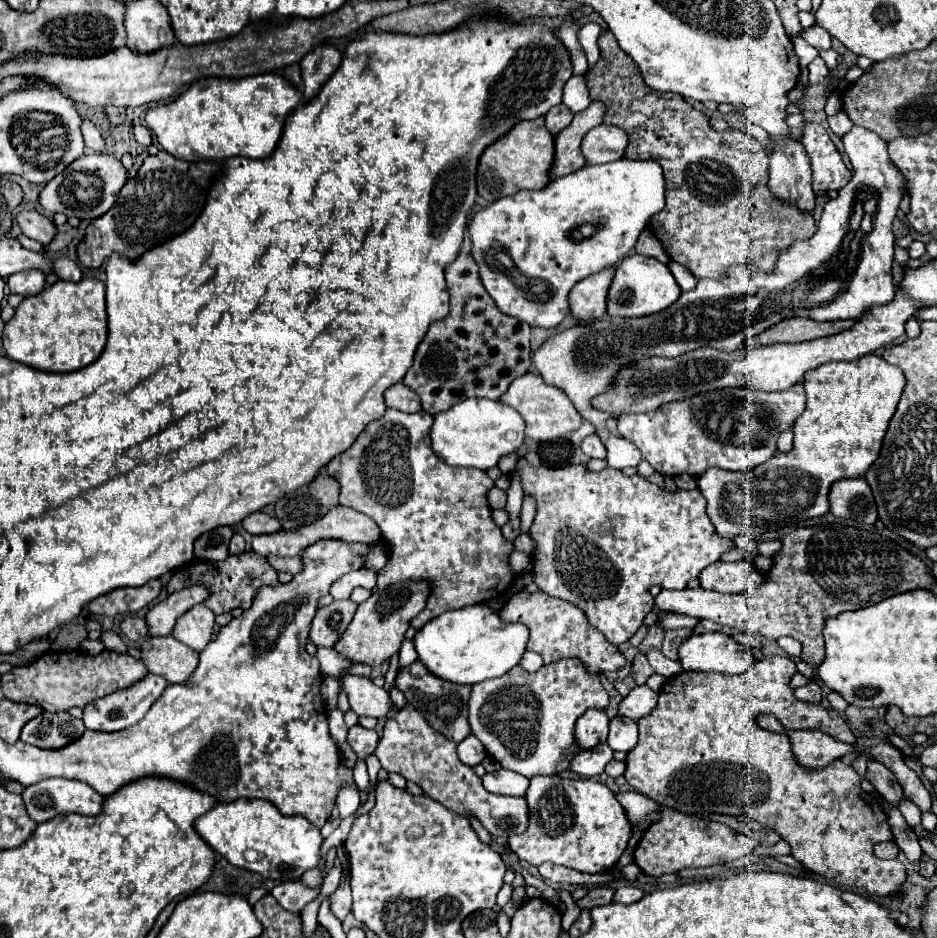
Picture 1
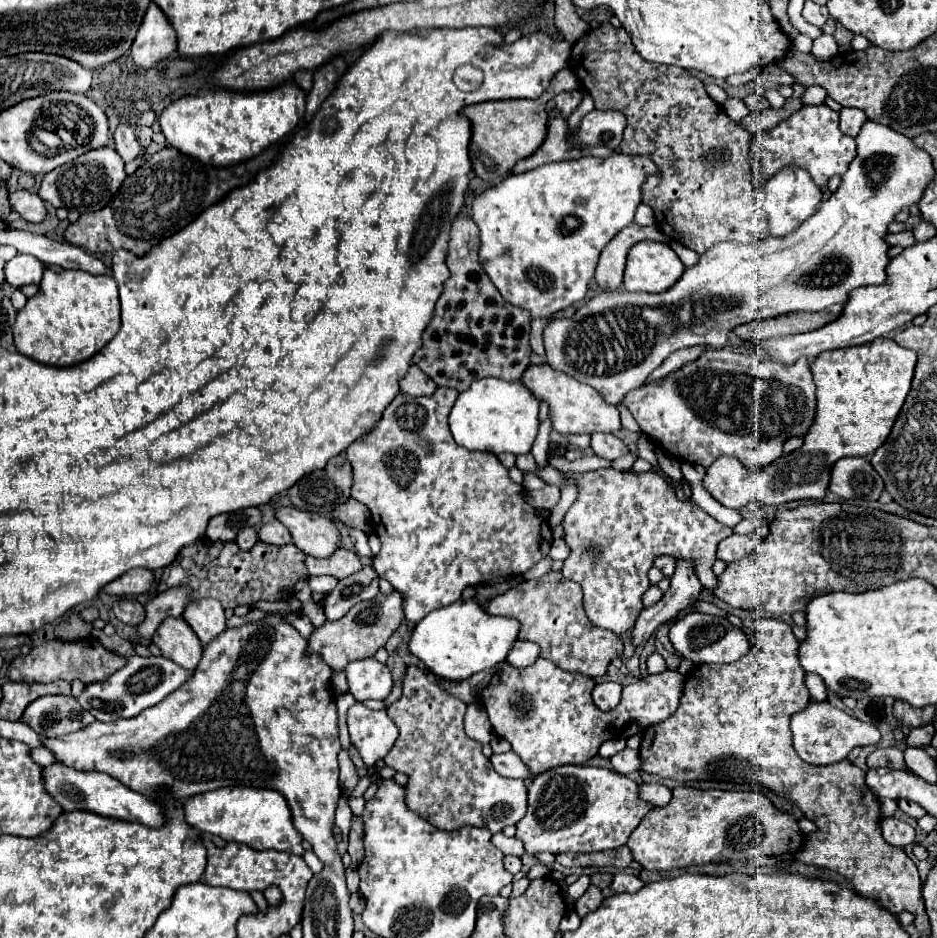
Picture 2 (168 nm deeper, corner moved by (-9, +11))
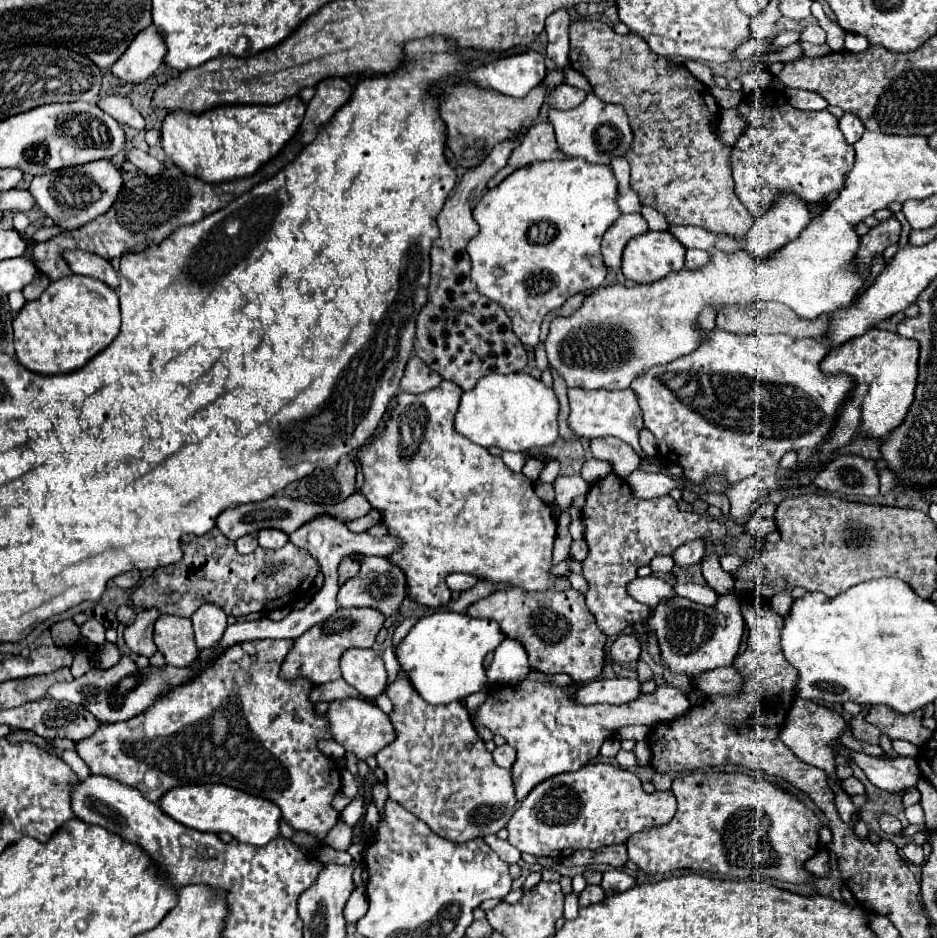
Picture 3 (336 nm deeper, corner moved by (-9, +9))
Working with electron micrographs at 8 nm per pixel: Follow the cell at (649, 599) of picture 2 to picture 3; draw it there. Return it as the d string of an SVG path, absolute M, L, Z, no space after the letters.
M650 575L650 577L646 577L646 579L640 579L640 577L634 579L634 581L628 585L628 593L630 593L636 601L648 605L650 609L656 609L658 605L668 603L668 599L672 601L672 599L676 597L674 587L668 585L666 581L662 581L660 577L654 577L654 575Z

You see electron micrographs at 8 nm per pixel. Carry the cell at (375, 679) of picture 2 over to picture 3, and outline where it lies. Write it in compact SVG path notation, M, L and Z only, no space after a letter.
M348 649L340 659L340 667L342 679L362 697L374 699L384 693L388 673L382 657L374 649Z

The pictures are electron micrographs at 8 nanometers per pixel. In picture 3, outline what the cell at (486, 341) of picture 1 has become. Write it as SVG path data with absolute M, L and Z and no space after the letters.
M518 141L502 143L500 147L494 147L492 153L488 155L488 159L480 167L474 167L474 169L466 171L466 175L458 183L454 195L444 203L444 207L438 215L440 239L432 247L432 279L430 279L430 287L428 287L428 303L424 305L424 309L420 311L420 315L416 319L416 327L418 327L416 341L414 341L416 357L420 357L442 379L456 383L464 391L472 389L478 383L478 379L484 377L484 375L490 375L490 373L518 373L528 365L528 353L526 353L524 345L520 343L520 339L516 339L506 311L500 307L500 303L496 303L492 299L486 299L482 293L478 293L478 287L470 277L472 263L470 263L470 255L466 251L466 245L478 233L478 223L472 217L472 201L480 193L486 191L488 181L506 165L506 161L510 159L510 153L516 145L518 145Z

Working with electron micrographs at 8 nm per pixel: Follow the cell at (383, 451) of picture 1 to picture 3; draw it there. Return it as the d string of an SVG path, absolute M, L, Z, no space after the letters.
M442 381L424 395L400 393L384 431L370 445L364 445L354 453L364 475L362 495L380 513L388 533L402 541L402 545L392 555L386 555L386 559L406 575L408 599L428 609L448 605L452 601L446 585L450 573L468 573L494 583L506 581L526 591L570 587L566 577L550 577L548 573L556 539L556 521L550 507L536 497L532 481L522 473L512 473L504 461L490 455L488 449L456 435L452 423L460 395L462 389L450 381Z

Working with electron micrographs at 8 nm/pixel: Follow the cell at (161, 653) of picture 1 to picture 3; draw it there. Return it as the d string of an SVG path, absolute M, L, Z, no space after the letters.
M160 615L154 625L154 643L168 665L190 667L196 661L198 647L194 643L192 623L186 617Z

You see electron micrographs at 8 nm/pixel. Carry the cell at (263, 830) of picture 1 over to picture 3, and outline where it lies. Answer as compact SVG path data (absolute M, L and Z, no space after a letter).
M188 785L188 787L174 787L160 799L160 807L166 815L176 819L178 823L210 833L230 833L240 843L250 843L264 847L270 841L280 837L280 807L268 799L252 797L244 791L232 789L228 785Z

